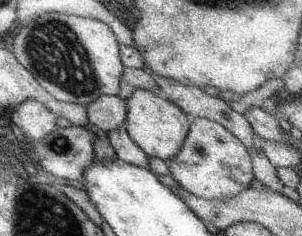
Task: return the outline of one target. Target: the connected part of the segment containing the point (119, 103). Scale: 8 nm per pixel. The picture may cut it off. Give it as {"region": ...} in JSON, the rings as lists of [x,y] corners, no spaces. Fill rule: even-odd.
{"region":[[[103,95],[87,106],[89,122],[98,130],[109,134],[128,119],[128,100],[113,95]]]}

